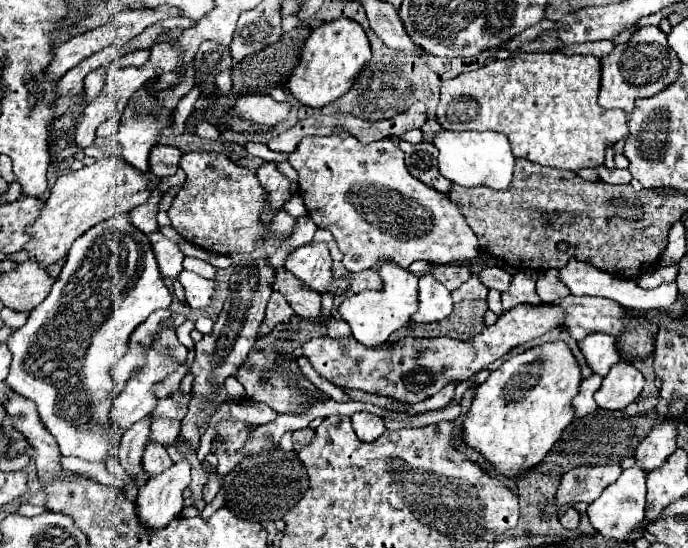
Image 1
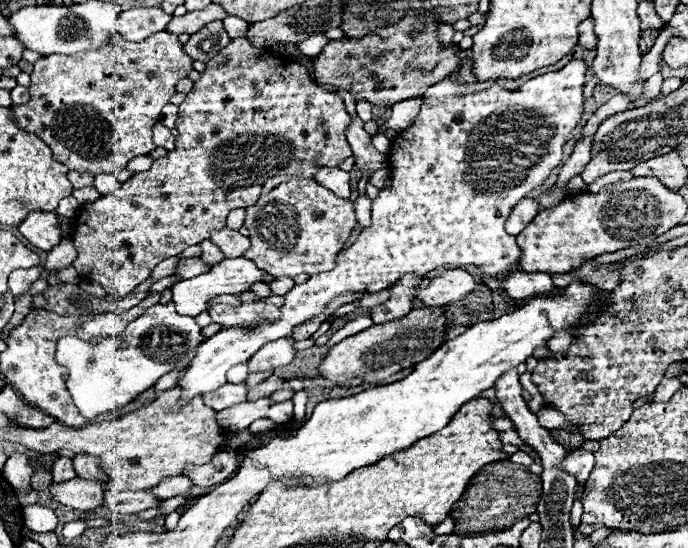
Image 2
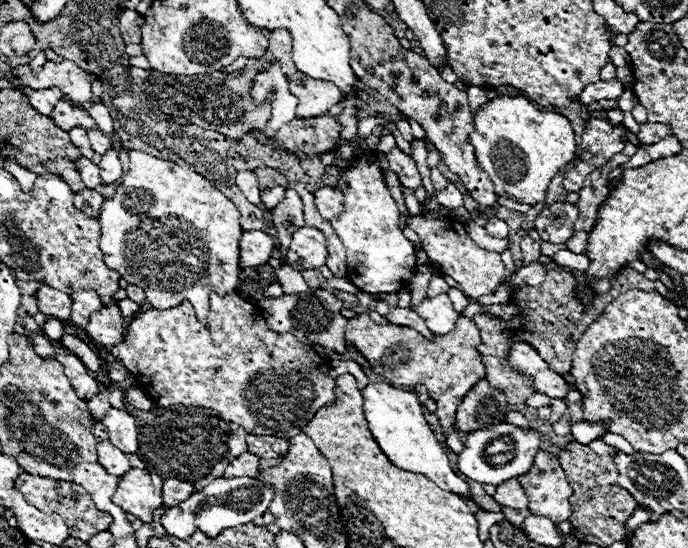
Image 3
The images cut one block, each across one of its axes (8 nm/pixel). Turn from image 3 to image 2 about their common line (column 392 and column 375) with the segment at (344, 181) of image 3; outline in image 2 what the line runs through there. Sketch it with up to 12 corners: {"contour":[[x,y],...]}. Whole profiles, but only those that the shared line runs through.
{"contour":[[584,60],[462,94],[428,88],[392,142],[394,186],[280,320],[220,330],[178,408],[344,292],[520,248],[510,208],[562,162]]}

